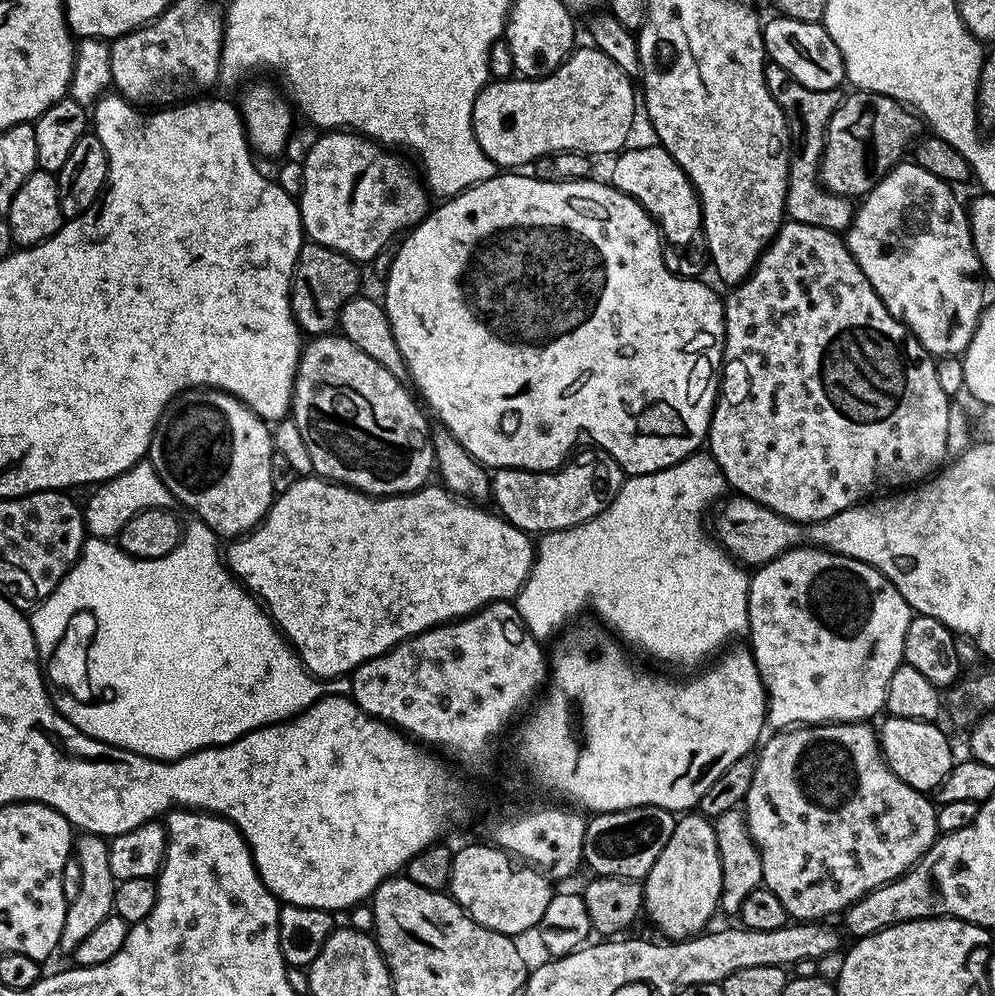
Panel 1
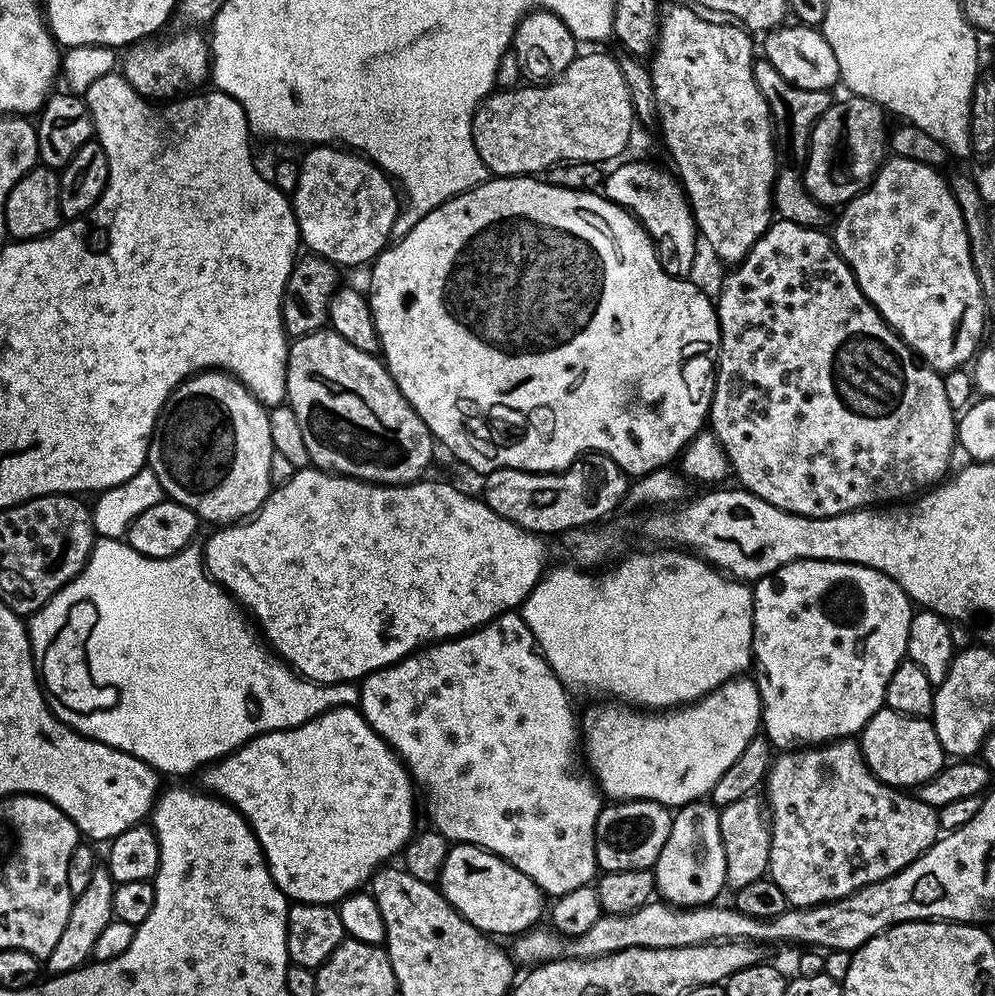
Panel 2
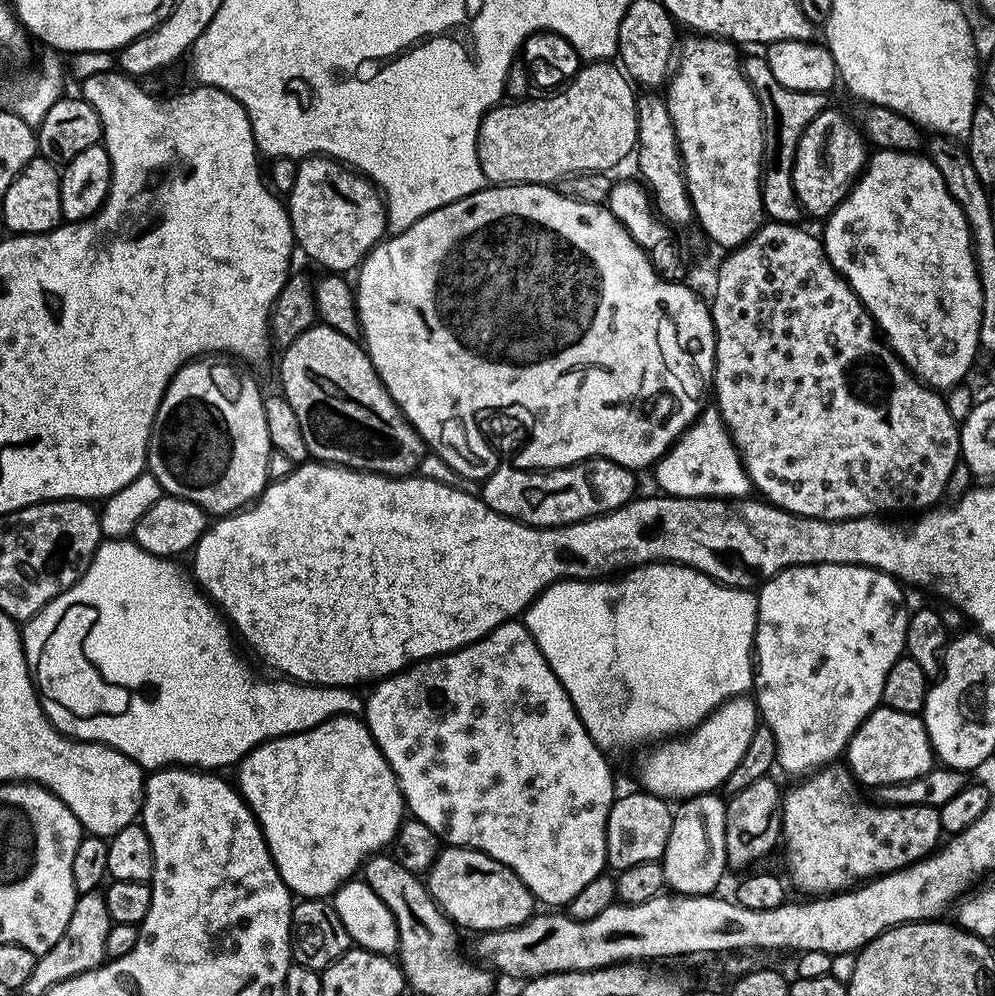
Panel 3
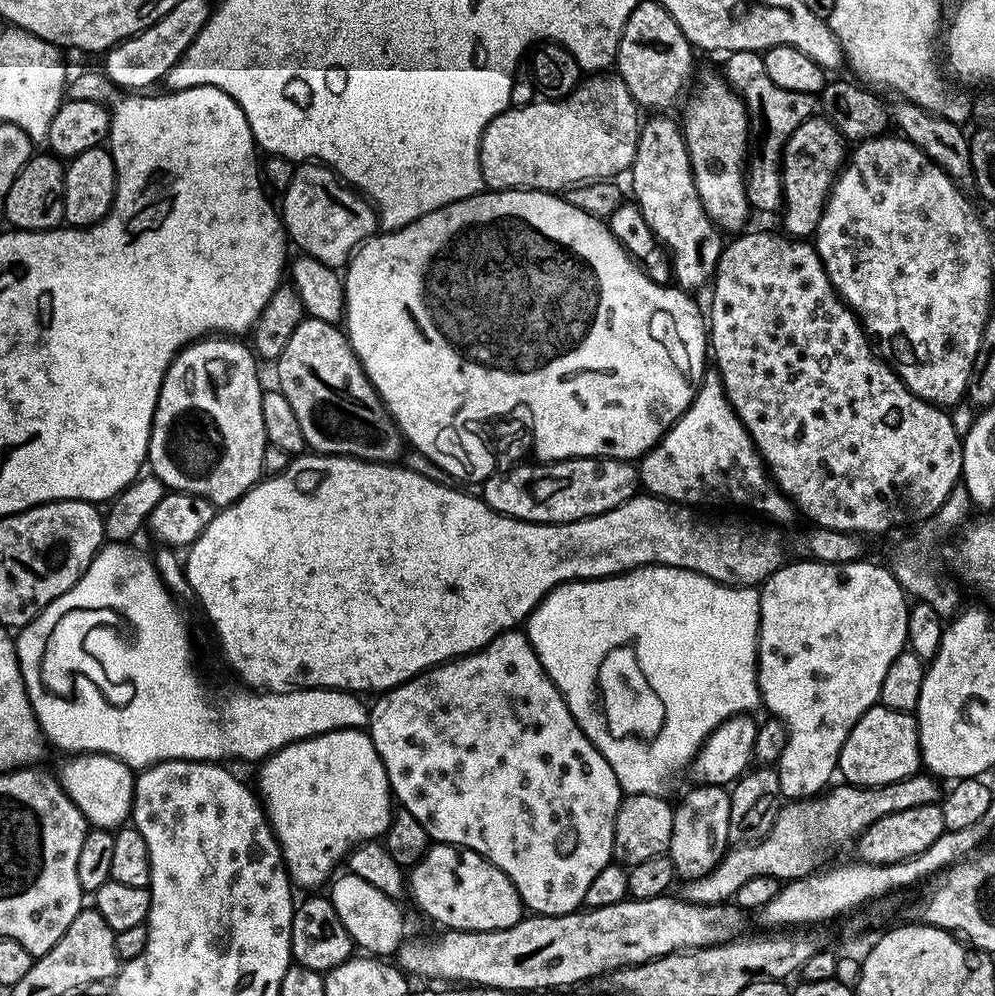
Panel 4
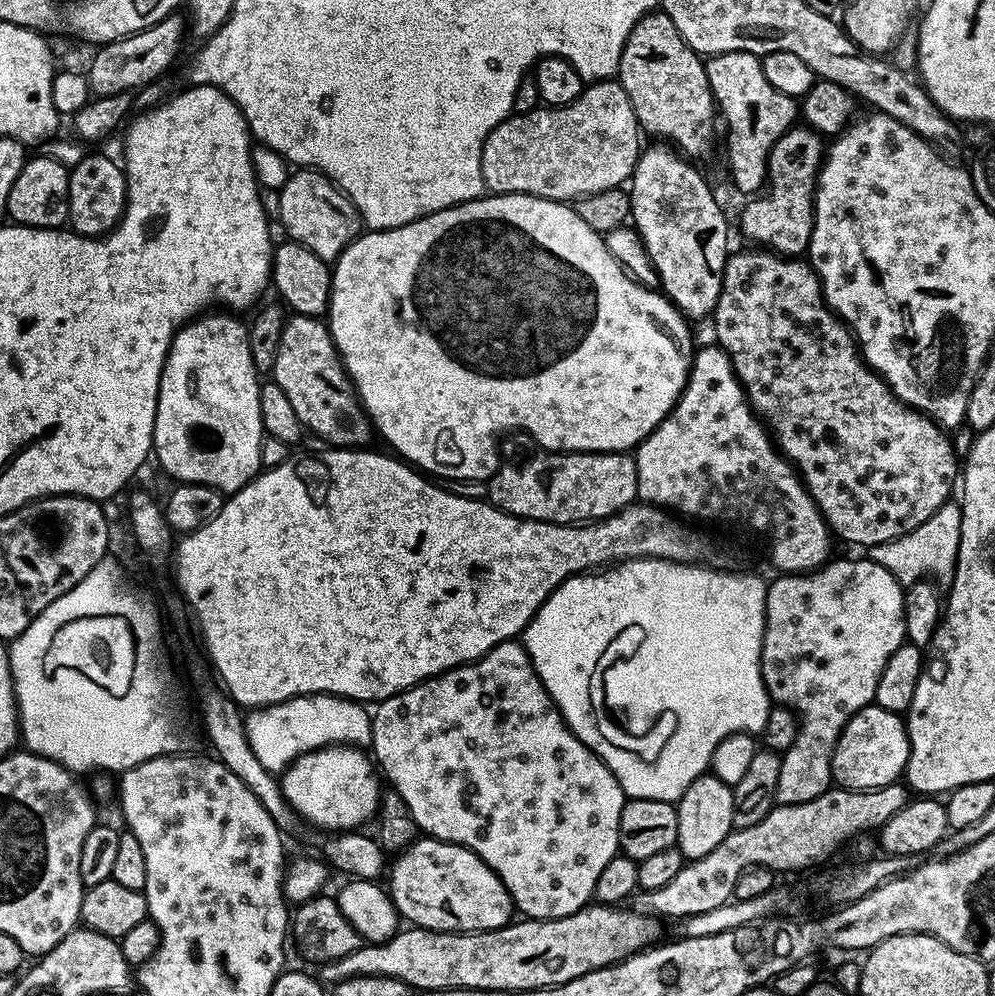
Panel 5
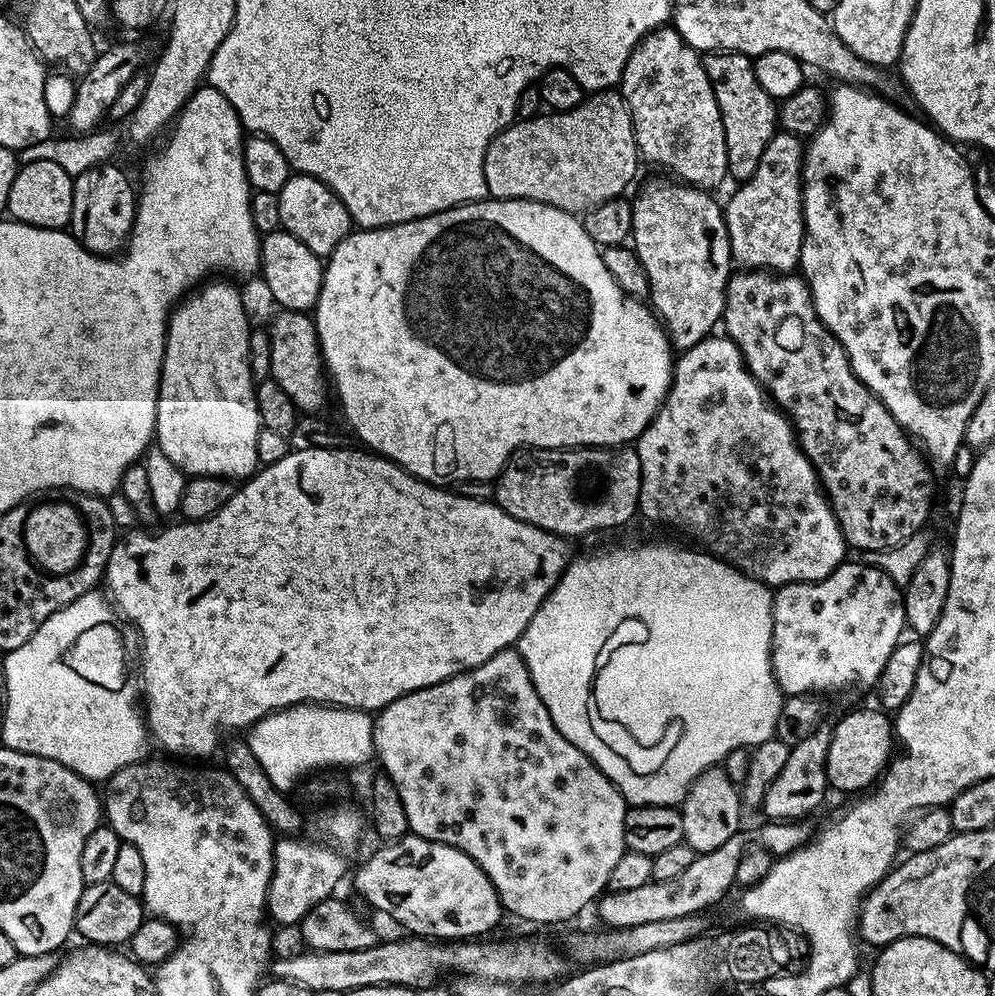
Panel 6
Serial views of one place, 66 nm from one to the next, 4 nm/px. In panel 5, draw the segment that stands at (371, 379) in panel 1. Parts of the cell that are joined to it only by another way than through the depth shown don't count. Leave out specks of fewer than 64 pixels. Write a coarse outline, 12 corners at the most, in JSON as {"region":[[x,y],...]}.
{"region":[[285,319],[271,379],[309,433],[374,429],[323,319]]}

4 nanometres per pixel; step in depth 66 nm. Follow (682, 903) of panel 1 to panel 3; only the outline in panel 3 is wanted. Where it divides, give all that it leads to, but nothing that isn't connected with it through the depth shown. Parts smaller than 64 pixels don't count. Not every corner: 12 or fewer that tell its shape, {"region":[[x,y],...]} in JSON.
{"region":[[690,796],[672,813],[664,883],[706,896],[728,868],[726,804]]}

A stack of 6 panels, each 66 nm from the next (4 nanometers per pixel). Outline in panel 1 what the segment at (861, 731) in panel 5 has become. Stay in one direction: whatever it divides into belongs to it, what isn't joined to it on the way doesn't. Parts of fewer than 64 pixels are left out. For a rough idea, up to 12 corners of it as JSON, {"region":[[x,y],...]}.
{"region":[[888,716],[879,725],[884,760],[925,794],[954,763],[936,722]]}

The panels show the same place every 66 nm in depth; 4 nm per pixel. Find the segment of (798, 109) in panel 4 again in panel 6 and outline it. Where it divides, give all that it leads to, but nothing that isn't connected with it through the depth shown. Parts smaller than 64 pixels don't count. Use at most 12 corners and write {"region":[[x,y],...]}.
{"region":[[705,52],[726,134],[728,175],[743,182],[778,131],[778,104],[753,57]]}

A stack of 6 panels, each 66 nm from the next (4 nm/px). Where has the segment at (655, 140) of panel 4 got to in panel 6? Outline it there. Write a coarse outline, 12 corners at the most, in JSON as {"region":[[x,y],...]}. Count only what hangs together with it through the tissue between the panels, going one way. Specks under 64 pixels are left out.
{"region":[[672,178],[630,244],[673,349],[713,335],[734,261],[721,201]]}

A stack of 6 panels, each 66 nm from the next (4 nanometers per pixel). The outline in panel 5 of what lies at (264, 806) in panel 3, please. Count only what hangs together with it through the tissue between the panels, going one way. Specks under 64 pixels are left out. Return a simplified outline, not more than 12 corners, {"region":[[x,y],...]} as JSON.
{"region":[[367,751],[302,754],[280,792],[320,828],[356,830],[379,809]]}

